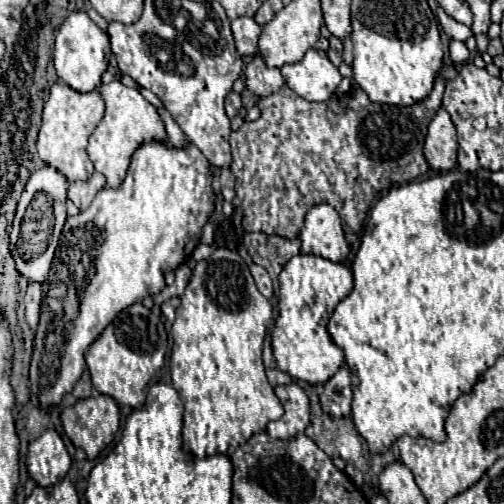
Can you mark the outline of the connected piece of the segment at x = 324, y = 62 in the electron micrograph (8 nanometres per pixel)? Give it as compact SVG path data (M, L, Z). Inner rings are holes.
M310 48L300 62L286 64L280 70L288 88L308 102L328 100L342 80L338 68L314 48Z

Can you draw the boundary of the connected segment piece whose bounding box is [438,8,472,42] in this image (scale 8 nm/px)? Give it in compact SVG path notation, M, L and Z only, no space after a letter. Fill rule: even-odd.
M438 8L438 22L440 22L440 26L444 28L444 32L446 32L450 38L454 38L454 40L462 40L462 42L464 42L466 38L472 36L472 30L470 30L466 24L460 24L460 22L452 20L450 16L444 14L442 8Z

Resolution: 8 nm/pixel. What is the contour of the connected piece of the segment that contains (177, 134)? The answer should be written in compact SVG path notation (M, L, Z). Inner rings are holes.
M158 108L158 114L166 126L166 134L168 134L168 142L172 146L184 146L186 144L186 136L184 132L180 130L180 126L176 124L176 120L172 118L172 114L166 110L166 108Z

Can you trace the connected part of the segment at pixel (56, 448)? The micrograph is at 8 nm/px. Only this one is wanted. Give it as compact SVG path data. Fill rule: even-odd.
M46 430L28 446L26 454L28 474L42 488L62 480L70 468L70 462L72 458L66 452L62 438L54 430Z

